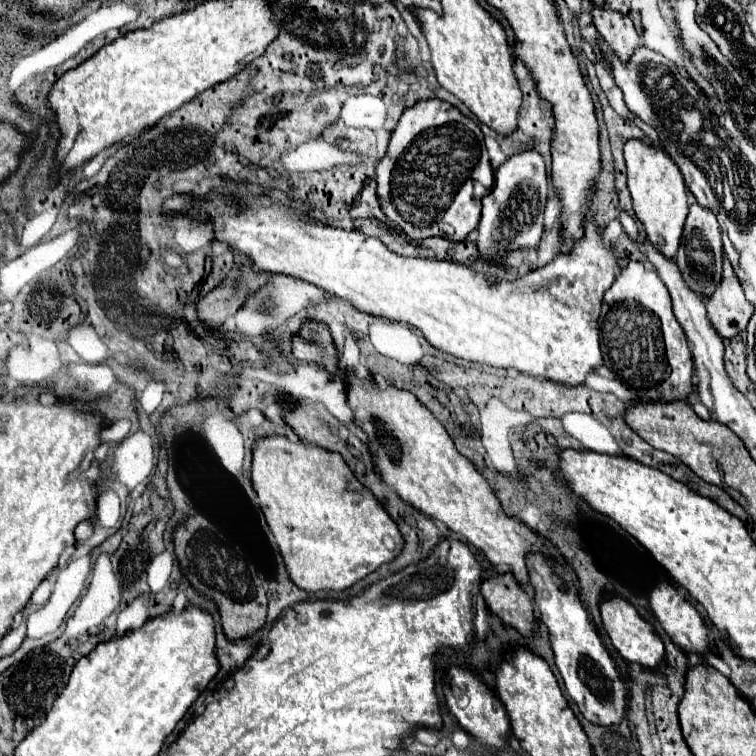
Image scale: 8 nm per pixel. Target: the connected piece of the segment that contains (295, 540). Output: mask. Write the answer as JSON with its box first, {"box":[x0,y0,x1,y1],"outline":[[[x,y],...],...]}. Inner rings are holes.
{"box":[252,436,404,592],"outline":[[[268,436],[254,444],[254,458],[252,458],[252,484],[260,498],[260,508],[266,516],[266,522],[276,536],[280,552],[284,556],[288,574],[292,582],[308,592],[316,590],[346,590],[360,582],[364,576],[394,560],[402,548],[404,538],[384,510],[384,506],[376,500],[376,496],[360,484],[360,480],[352,474],[344,458],[336,452],[326,452],[324,448],[316,448],[304,442],[292,444],[284,436]],[[392,538],[394,546],[388,548],[386,540]]]}

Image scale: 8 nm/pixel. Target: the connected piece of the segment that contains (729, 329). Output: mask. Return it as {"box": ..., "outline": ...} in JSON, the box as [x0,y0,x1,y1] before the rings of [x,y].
{"box":[706,258,754,338],"outline":[[[724,258],[724,278],[720,282],[720,288],[716,288],[712,300],[706,300],[706,310],[712,326],[722,338],[732,338],[738,332],[746,330],[746,324],[754,314],[754,306],[748,304],[740,280],[738,276],[734,276],[734,268],[728,258]]]}

